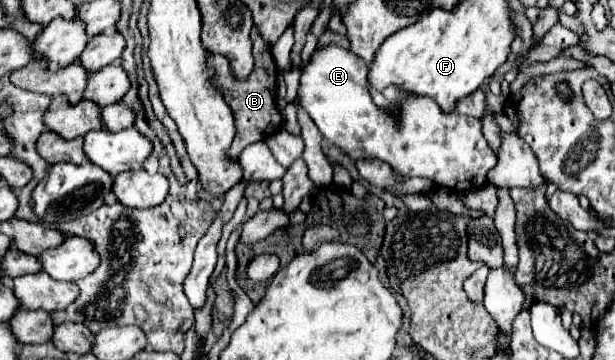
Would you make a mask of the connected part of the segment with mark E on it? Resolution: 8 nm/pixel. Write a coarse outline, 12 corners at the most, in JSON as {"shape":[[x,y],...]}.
{"shape":[[315,49],[299,105],[351,159],[471,191],[497,163],[481,119],[391,87],[367,63]]}

